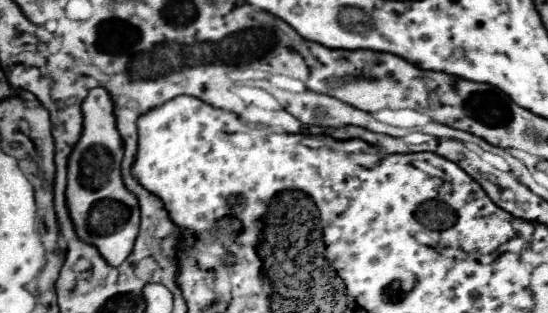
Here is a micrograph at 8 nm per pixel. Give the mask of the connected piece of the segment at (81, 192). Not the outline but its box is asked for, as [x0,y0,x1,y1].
[68,87,140,265]

